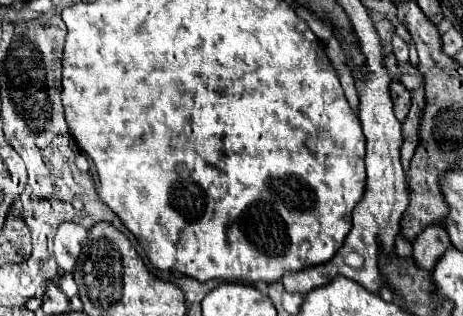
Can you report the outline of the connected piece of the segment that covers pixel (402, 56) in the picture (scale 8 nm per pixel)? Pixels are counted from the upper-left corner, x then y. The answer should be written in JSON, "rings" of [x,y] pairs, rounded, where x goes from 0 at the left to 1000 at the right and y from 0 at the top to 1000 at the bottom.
{"rings":[[[849,114],[849,171],[853,171],[853,184],[857,184],[866,203],[883,190],[883,146],[879,146],[879,133],[866,127],[862,114]]]}

